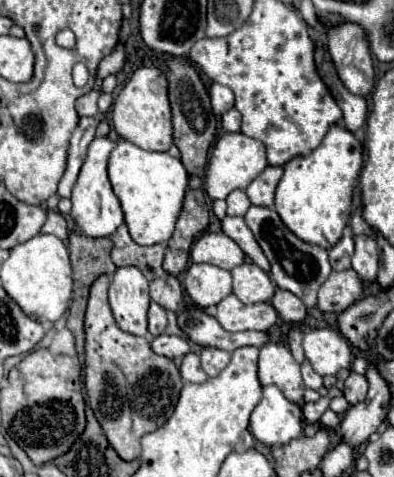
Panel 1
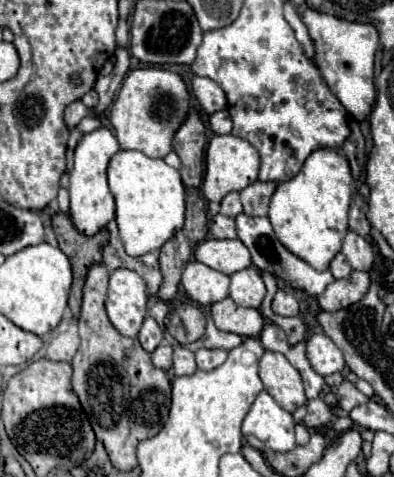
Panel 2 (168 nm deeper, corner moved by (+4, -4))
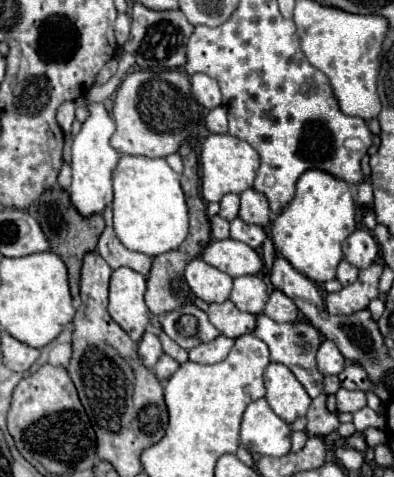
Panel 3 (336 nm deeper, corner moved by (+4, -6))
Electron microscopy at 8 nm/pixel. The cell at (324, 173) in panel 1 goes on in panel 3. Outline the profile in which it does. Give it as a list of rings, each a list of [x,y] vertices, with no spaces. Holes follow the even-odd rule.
[[[308,170],[296,184],[292,202],[272,222],[272,240],[280,256],[284,256],[300,274],[312,282],[324,284],[336,278],[342,254],[342,242],[356,230],[358,214],[350,186],[322,170]]]

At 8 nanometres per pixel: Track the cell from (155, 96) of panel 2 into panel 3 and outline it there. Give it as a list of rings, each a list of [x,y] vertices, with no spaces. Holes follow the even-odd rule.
[[[136,70],[126,74],[116,90],[112,114],[116,132],[110,138],[110,146],[120,154],[148,158],[176,154],[180,144],[192,136],[200,122],[200,106],[190,92],[190,76],[180,70]]]

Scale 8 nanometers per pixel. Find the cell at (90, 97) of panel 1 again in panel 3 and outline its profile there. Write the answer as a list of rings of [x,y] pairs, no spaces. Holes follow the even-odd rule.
[[[64,102],[64,104],[60,104],[60,108],[56,112],[56,120],[58,120],[60,128],[64,130],[64,134],[70,132],[70,126],[74,122],[74,110],[76,110],[74,102]]]

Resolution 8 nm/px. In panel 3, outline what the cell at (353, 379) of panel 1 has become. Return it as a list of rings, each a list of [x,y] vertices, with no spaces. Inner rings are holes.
[[[340,388],[336,392],[336,400],[338,400],[338,412],[358,412],[360,408],[366,406],[366,394],[360,390],[344,390]]]

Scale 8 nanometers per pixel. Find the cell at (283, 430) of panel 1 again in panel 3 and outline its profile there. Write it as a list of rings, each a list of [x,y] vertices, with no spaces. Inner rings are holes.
[[[260,398],[248,404],[242,416],[240,444],[252,454],[284,456],[290,452],[290,432],[290,426],[270,410],[266,398]]]

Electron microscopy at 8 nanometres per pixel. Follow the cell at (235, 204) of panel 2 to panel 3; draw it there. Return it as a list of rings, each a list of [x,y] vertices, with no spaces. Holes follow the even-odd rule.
[[[226,194],[220,200],[220,216],[226,220],[234,220],[238,216],[238,208],[240,208],[240,200],[236,194]]]

